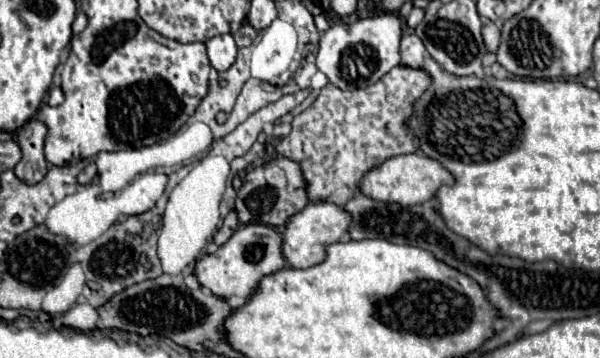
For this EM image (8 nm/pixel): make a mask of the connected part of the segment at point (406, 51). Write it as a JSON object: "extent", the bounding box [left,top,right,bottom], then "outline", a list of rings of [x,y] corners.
{"extent":[400,33,426,67],"outline":[[[406,33],[402,37],[400,55],[402,55],[402,65],[406,65],[406,67],[422,67],[426,49],[424,49],[422,41],[414,33]]]}

